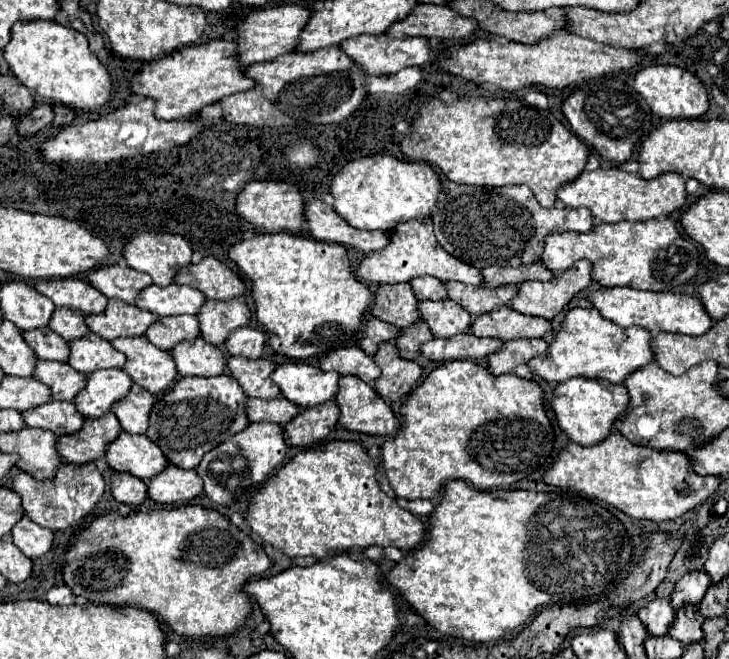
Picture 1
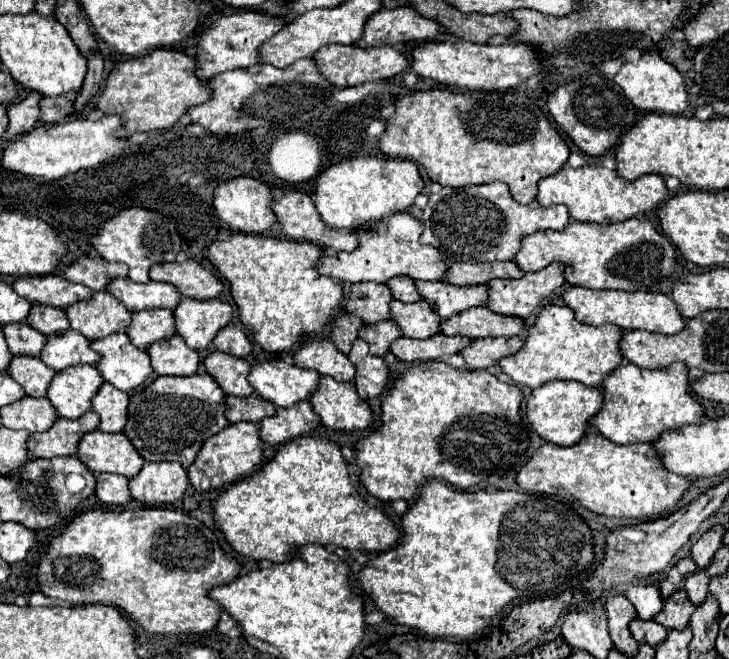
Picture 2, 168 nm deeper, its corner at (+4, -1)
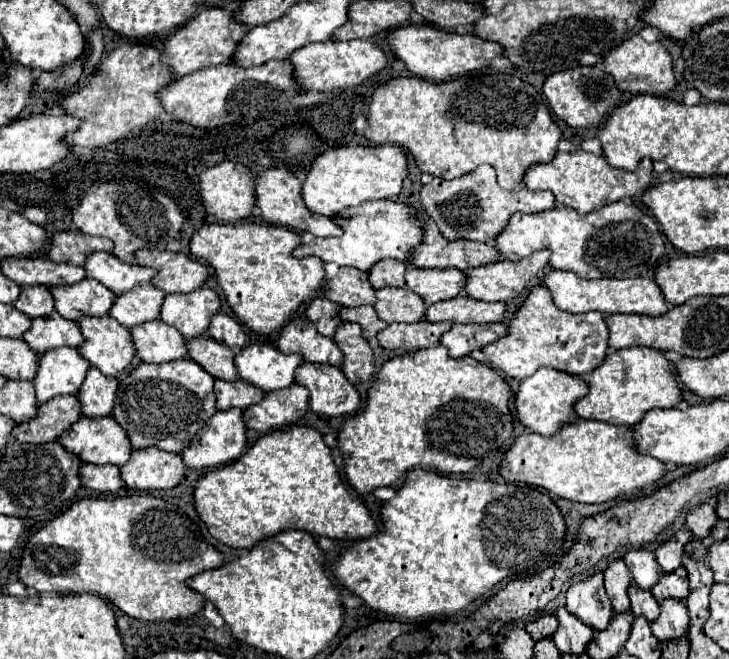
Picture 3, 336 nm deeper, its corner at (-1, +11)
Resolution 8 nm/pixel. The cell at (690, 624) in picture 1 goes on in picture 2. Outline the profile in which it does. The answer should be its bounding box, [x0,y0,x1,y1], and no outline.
[653,588,695,630]

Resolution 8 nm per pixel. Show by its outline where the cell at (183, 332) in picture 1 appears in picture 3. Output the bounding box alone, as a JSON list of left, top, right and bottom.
[110,284,166,328]

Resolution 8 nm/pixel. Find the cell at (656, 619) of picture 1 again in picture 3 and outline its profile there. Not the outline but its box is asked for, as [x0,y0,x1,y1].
[624,548,660,590]

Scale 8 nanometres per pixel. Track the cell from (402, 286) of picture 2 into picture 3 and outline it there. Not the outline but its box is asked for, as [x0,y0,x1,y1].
[370,260,406,288]

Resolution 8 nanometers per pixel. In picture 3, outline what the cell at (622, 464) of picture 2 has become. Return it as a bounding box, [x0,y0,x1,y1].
[500,418,666,504]

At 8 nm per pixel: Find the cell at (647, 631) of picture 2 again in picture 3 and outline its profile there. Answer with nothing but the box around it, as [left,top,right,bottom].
[630,586,660,622]

